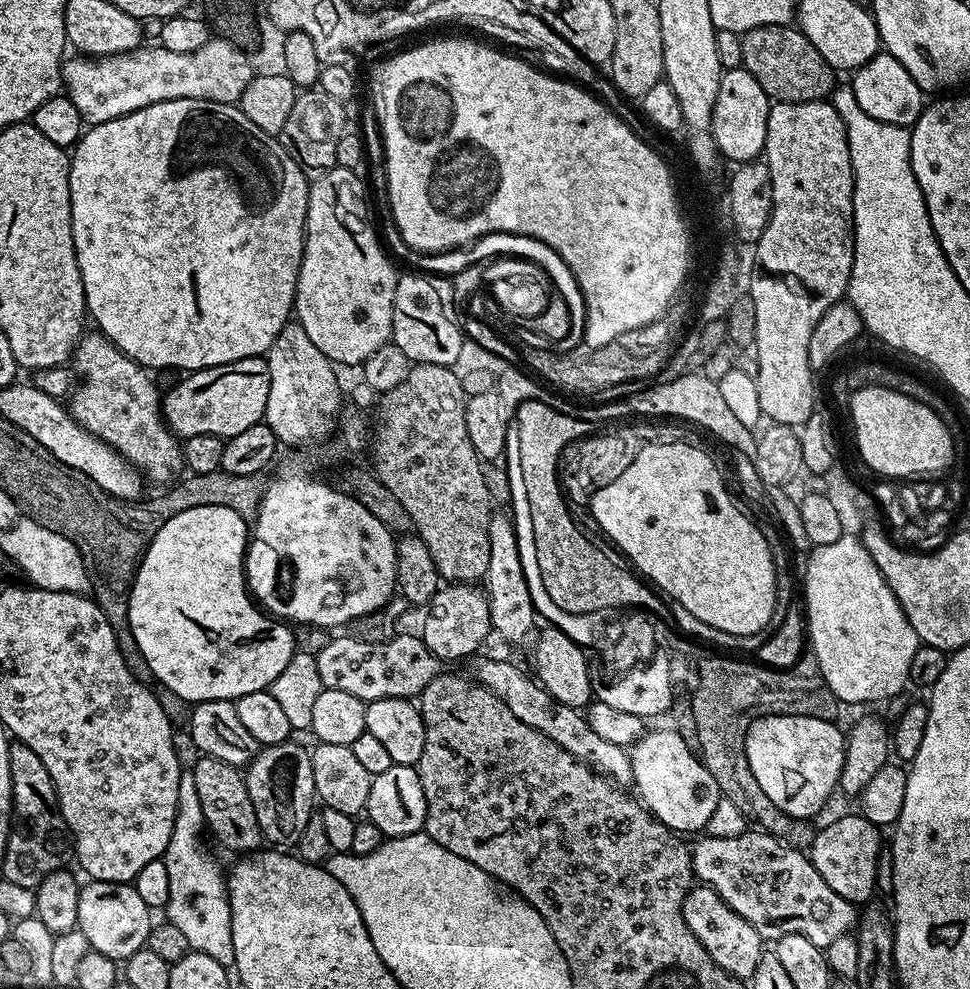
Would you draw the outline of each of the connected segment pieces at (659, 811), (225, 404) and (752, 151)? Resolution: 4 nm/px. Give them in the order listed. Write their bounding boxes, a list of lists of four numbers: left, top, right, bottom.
[[628,726,722,834],[162,356,270,438],[712,67,770,165]]

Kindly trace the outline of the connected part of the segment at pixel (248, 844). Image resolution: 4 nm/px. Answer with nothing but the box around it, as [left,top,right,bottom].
[190,755,262,854]

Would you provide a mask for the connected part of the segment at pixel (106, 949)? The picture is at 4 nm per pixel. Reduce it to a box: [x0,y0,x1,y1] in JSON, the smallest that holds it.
[78,879,154,962]

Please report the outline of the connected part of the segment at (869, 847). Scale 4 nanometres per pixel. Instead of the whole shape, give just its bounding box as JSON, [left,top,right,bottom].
[810,814,882,906]

